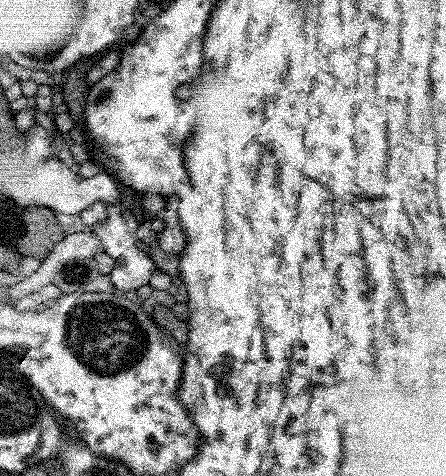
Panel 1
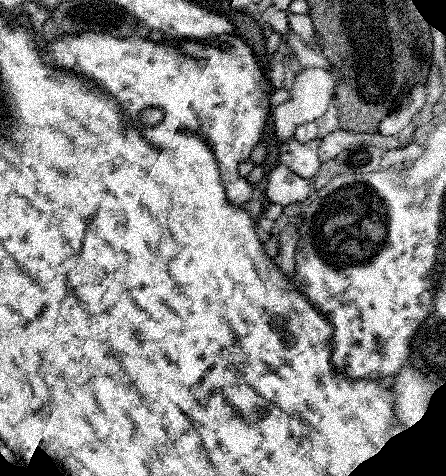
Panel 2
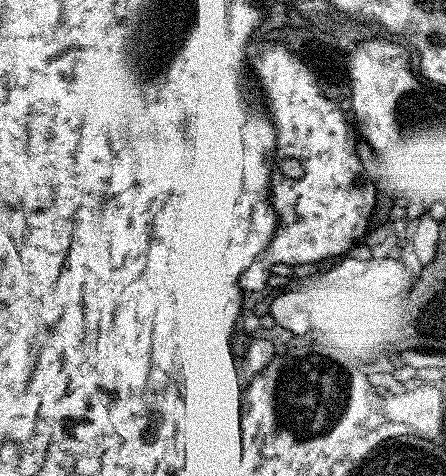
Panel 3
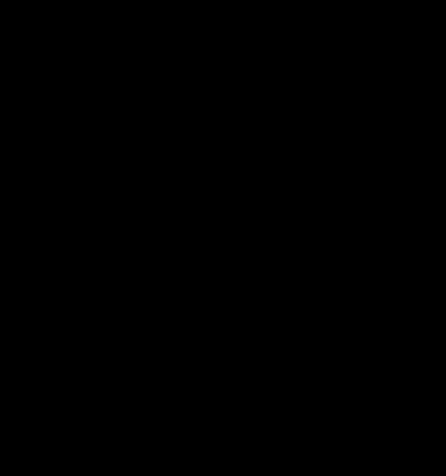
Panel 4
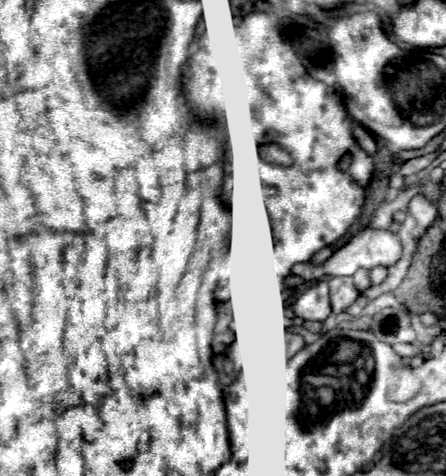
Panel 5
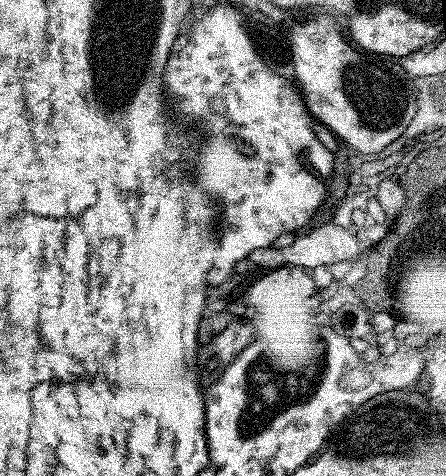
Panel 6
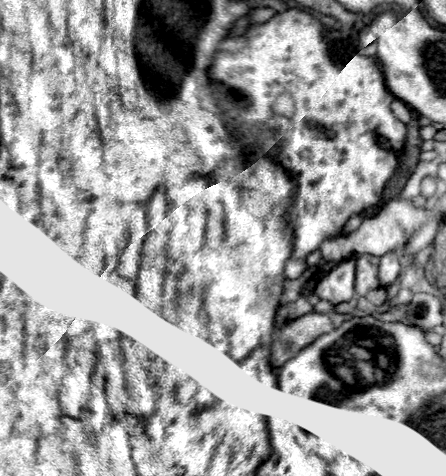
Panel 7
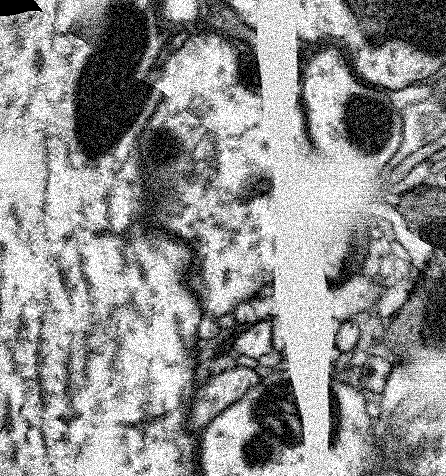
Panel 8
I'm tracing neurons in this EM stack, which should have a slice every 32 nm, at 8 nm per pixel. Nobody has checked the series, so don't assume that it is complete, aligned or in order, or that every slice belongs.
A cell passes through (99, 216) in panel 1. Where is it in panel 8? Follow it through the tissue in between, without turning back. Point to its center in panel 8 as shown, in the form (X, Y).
(348, 338)

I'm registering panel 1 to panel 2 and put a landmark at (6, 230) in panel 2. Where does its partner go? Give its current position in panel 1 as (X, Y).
(341, 111)

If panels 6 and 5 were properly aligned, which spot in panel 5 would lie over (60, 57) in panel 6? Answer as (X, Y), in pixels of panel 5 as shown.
(48, 67)

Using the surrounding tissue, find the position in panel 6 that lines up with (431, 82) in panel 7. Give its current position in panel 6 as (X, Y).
(356, 110)

